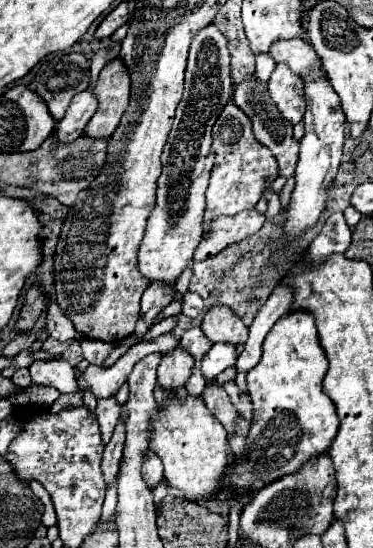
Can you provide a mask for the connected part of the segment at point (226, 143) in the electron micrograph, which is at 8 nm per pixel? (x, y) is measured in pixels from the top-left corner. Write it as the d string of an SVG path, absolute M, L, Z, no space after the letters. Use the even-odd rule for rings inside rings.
M229 103L215 123L213 133L215 145L215 169L207 187L207 209L205 209L205 229L209 221L219 215L235 215L245 209L253 209L263 195L269 181L279 177L279 165L273 153L253 137L251 119L235 105Z

